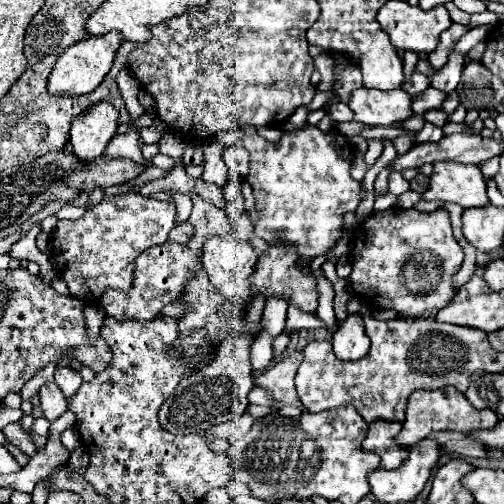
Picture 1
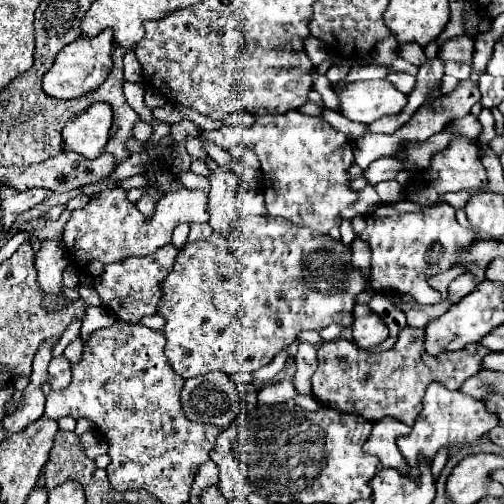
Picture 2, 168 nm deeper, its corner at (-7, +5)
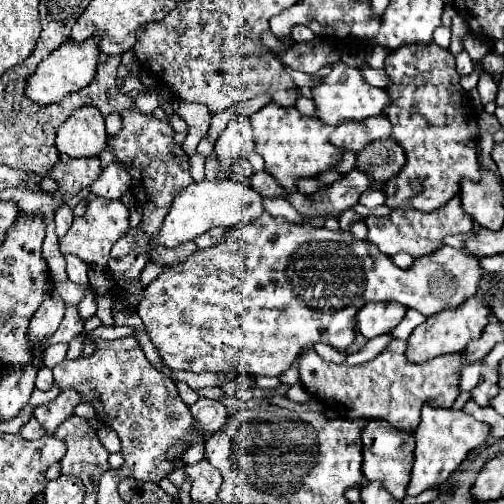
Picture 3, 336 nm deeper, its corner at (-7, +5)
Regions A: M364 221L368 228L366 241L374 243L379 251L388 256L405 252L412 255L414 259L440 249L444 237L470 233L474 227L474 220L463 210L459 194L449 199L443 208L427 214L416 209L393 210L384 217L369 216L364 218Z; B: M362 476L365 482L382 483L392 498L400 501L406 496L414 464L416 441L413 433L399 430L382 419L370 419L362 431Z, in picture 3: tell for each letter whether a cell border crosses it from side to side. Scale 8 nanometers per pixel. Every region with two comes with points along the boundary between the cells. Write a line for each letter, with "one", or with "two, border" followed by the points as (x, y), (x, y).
A: one
B: one

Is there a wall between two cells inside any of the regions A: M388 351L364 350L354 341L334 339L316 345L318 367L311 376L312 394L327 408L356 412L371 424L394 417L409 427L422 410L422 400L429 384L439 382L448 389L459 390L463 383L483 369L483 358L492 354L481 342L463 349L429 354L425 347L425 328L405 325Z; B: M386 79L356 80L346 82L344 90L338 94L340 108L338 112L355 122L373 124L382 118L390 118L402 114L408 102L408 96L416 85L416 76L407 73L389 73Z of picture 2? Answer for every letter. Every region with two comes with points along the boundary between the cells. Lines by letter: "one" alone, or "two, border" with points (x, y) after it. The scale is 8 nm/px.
A: one
B: two, border (386, 79), (397, 87), (408, 95)

